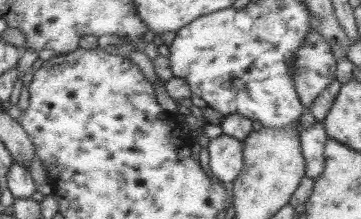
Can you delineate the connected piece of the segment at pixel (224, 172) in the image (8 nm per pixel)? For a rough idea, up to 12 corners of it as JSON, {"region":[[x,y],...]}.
{"region":[[221,134],[208,143],[209,167],[230,185],[243,169],[242,141]]}

